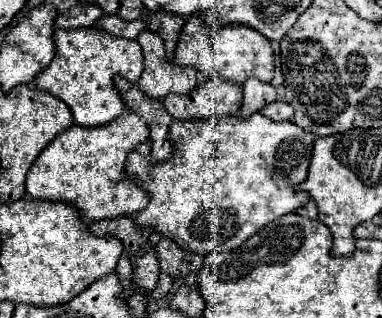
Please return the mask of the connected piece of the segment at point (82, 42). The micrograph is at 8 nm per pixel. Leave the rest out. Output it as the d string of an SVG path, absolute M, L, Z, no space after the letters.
M95 27L73 31L55 29L55 57L37 75L35 85L65 101L77 125L97 127L117 119L125 111L125 103L121 103L121 95L117 95L117 89L113 87L113 75L117 73L127 77L131 83L141 77L143 53L137 41L105 35L105 31L97 31Z

